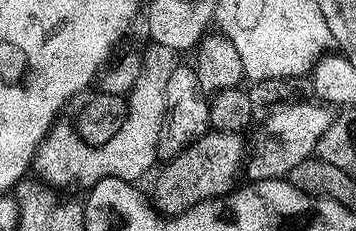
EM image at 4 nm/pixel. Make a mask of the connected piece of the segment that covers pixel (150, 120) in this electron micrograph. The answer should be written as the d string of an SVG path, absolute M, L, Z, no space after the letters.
M154 43L147 45L145 57L140 58L139 75L127 94L123 127L115 131L115 136L112 137L113 145L103 143L105 149L96 145L97 153L93 153L93 145L89 149L77 149L77 153L81 153L81 165L85 165L85 169L77 173L81 181L93 182L93 177L103 179L101 173L113 173L113 169L121 169L119 179L137 183L149 168L152 170L158 164L159 131L163 131L165 122L165 88L167 79L171 79L171 71L177 69L179 61L171 47Z

